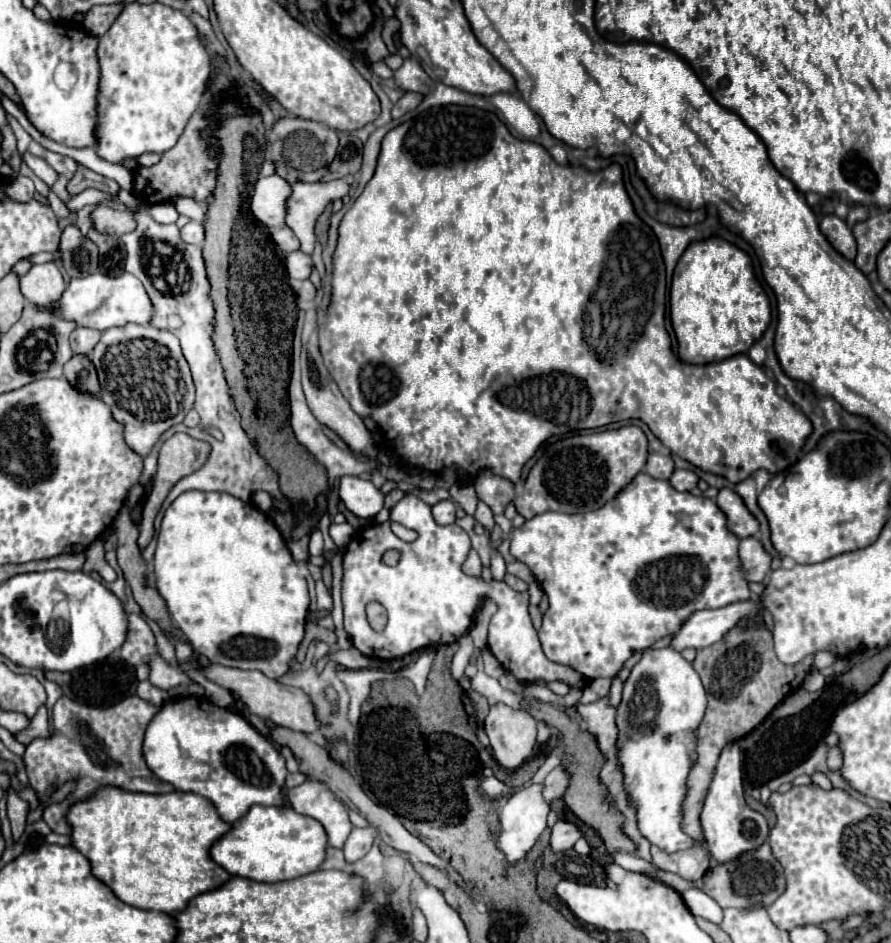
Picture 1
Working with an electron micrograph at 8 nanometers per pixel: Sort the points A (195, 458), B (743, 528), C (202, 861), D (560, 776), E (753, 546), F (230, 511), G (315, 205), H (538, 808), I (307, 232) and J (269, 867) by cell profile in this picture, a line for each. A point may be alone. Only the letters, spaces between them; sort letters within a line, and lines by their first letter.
A
B
C
D
E
F
G I
H
J

